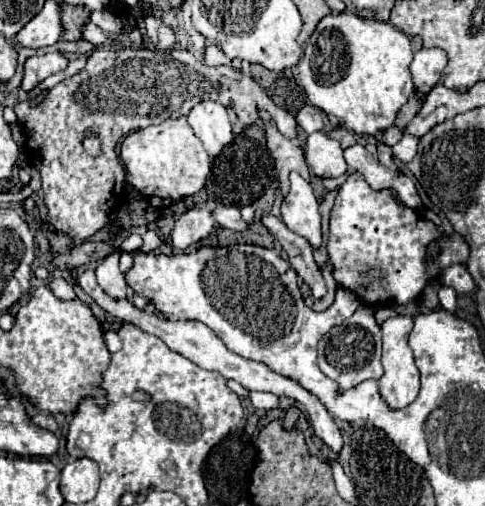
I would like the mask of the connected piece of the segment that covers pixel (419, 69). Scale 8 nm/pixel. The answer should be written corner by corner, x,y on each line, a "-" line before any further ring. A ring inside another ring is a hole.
421,48
419,52
415,52
415,58
411,62
415,88
421,92
429,92
439,82
445,64
447,54
441,48

